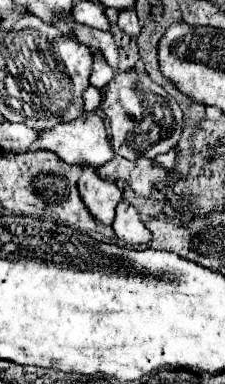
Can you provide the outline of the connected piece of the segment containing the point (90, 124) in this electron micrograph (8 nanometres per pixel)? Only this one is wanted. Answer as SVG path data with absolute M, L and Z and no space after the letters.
M84 113L80 119L72 121L72 123L60 123L50 131L42 131L38 141L30 145L30 149L50 149L54 153L58 153L58 157L62 157L62 161L70 163L70 165L88 165L88 167L98 167L104 165L106 161L114 159L114 149L110 143L110 137L106 133L106 125L102 121L100 115L96 113Z

